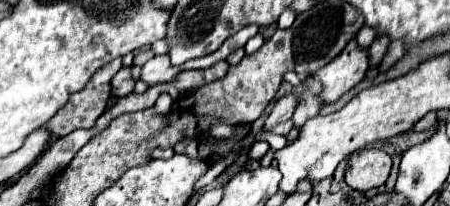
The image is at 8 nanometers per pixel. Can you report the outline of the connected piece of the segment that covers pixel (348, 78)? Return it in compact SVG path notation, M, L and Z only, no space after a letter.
M356 37L346 45L346 49L332 59L326 67L316 71L314 79L318 79L324 87L322 99L324 103L332 103L342 97L348 89L358 85L368 71L368 49L356 43Z

